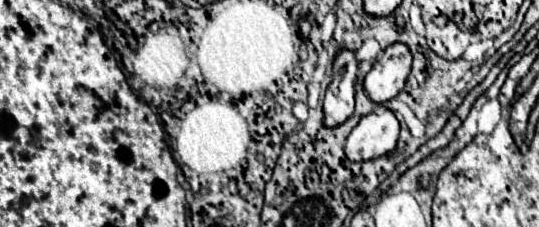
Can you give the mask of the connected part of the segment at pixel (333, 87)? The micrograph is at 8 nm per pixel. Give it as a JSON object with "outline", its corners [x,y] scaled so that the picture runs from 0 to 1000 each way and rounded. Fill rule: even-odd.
{"outline":[[[633,225],[618,286],[618,357],[607,383],[599,498],[603,498],[603,559],[618,568],[640,542],[659,489],[659,366],[662,339],[662,251],[651,225]]]}

